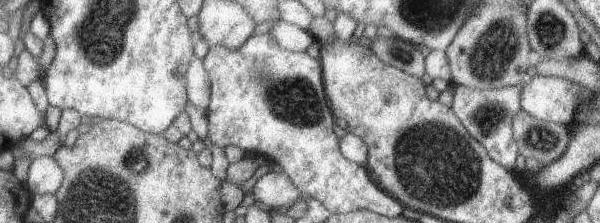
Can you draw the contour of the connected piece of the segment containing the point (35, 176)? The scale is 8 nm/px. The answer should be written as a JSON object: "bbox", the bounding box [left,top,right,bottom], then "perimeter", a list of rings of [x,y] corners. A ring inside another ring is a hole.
{"bbox":[26,156,63,196],"perimeter":[[[41,156],[31,160],[26,187],[32,196],[55,194],[62,183],[63,170],[53,156]]]}

